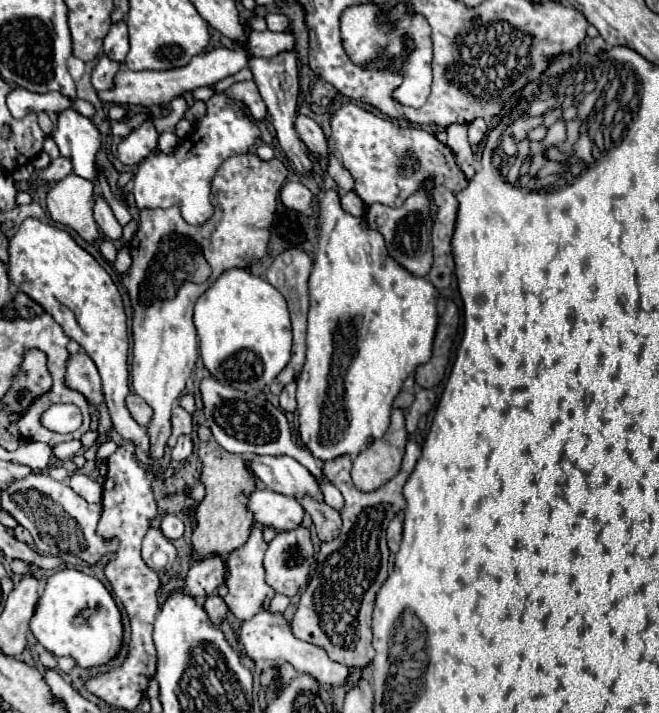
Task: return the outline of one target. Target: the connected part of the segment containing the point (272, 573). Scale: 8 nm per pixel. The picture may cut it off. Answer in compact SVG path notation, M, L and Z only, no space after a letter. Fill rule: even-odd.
M304 526L280 532L268 544L264 556L266 582L276 592L294 596L298 590L306 588L312 560L314 548L310 542L310 532Z

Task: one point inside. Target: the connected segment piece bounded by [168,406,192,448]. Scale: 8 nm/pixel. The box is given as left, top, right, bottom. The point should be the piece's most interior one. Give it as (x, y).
(182, 424)

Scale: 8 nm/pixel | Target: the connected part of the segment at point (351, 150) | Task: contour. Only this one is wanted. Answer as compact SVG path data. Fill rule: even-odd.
M344 104L332 114L332 140L336 154L340 156L344 168L354 178L354 190L366 206L380 202L384 206L398 208L402 200L416 194L430 182L428 192L432 192L432 202L436 206L434 232L432 232L432 252L434 262L428 274L430 282L440 290L450 286L454 260L450 254L450 238L454 232L458 202L452 198L458 190L466 186L464 172L456 164L456 158L448 146L436 140L436 136L420 126L402 128L392 118L372 114L358 104Z

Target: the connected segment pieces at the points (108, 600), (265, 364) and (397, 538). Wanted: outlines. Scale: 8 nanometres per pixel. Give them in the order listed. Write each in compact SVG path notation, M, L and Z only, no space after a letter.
M62 568L48 578L30 630L48 652L54 656L72 656L86 670L108 664L120 652L124 640L122 616L106 586L94 576L70 568Z
M230 268L198 298L194 324L202 362L226 386L252 392L268 386L290 362L292 328L284 296L246 268Z
M394 518L388 526L388 548L390 548L390 552L398 552L400 542L402 542L402 520Z

